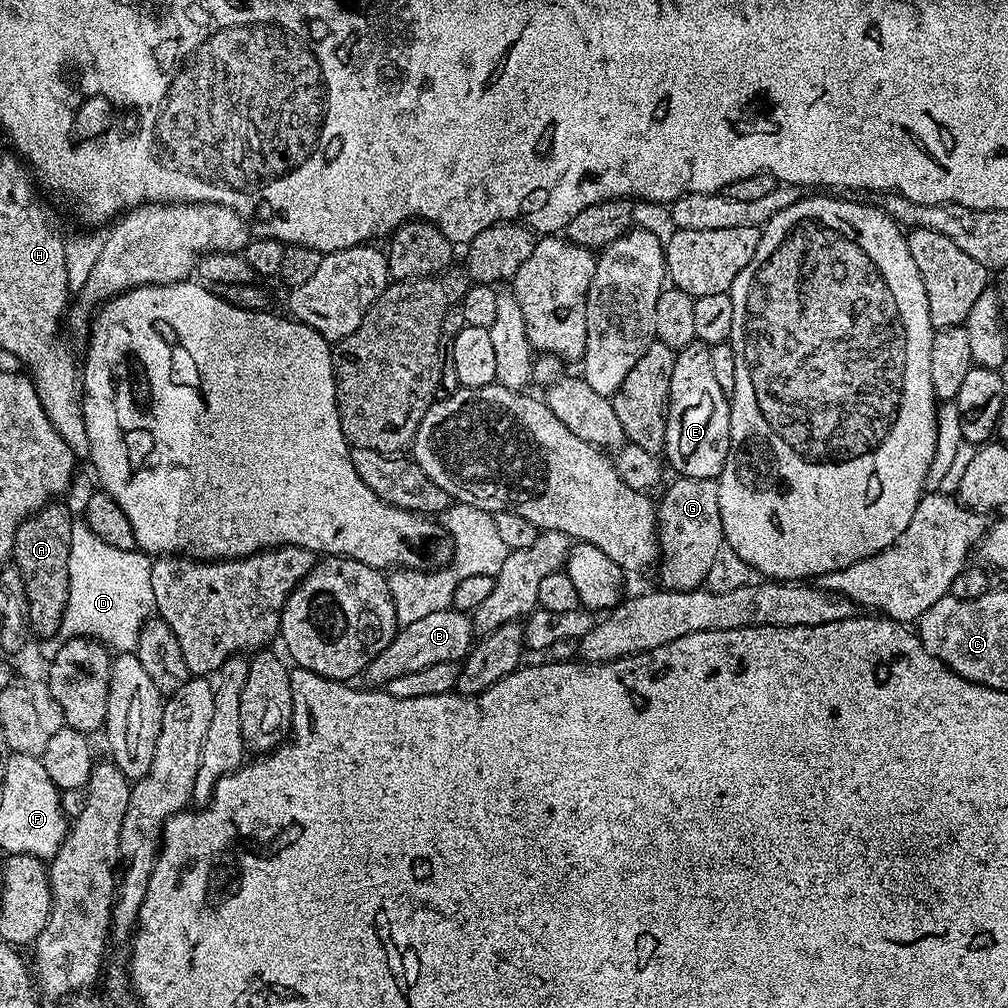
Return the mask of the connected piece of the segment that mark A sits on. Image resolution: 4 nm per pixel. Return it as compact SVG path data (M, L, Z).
M64 502L40 508L18 526L16 545L12 547L15 567L26 582L26 602L30 602L30 622L37 637L55 637L64 617L70 590L70 534L74 517Z

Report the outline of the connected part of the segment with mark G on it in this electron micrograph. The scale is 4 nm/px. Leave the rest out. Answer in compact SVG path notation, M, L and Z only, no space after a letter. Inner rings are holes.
M680 476L658 500L658 569L665 589L686 592L699 589L712 572L720 547L725 547L722 514L718 506L719 483L706 478Z

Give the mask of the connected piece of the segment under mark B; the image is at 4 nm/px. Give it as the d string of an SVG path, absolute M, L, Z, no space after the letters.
M456 609L431 613L420 621L403 625L391 643L376 655L362 673L365 685L370 688L387 687L390 680L429 668L434 664L458 662L465 659L473 647L476 638L471 617Z

